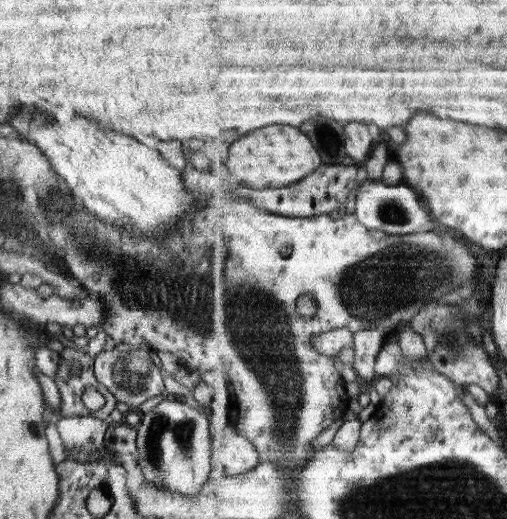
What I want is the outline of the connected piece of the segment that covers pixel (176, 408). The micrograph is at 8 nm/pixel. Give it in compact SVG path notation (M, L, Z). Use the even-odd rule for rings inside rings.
M168 397L158 403L151 411L141 415L141 423L136 427L136 443L139 455L136 463L147 482L158 489L168 489L173 493L184 493L184 495L196 495L201 491L205 482L210 478L212 470L216 465L210 462L210 424L212 420L201 411L199 400L185 400Z

